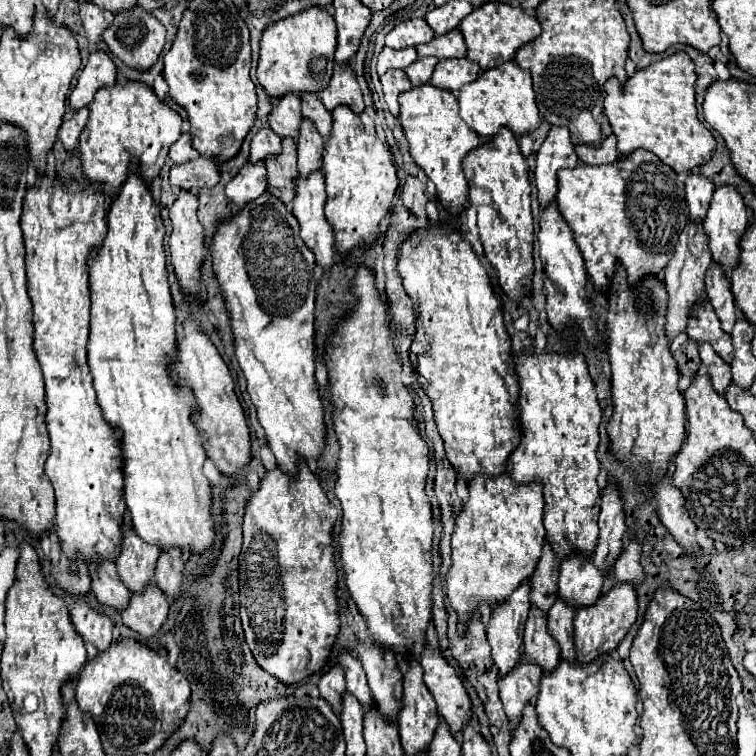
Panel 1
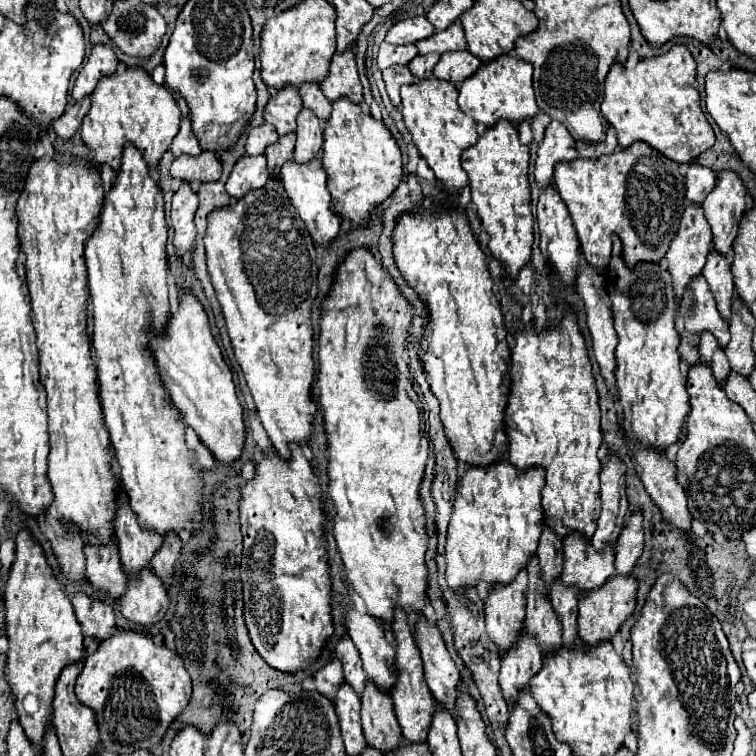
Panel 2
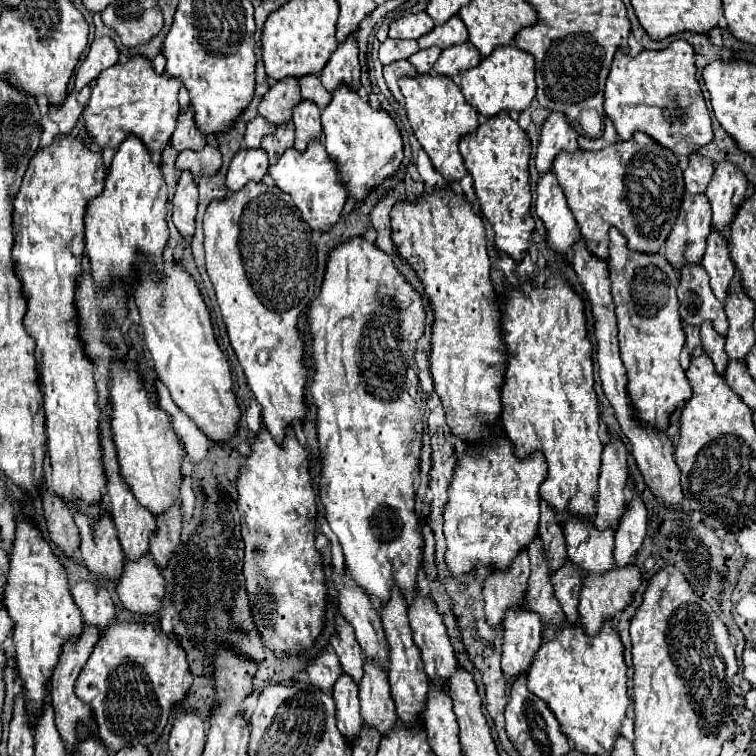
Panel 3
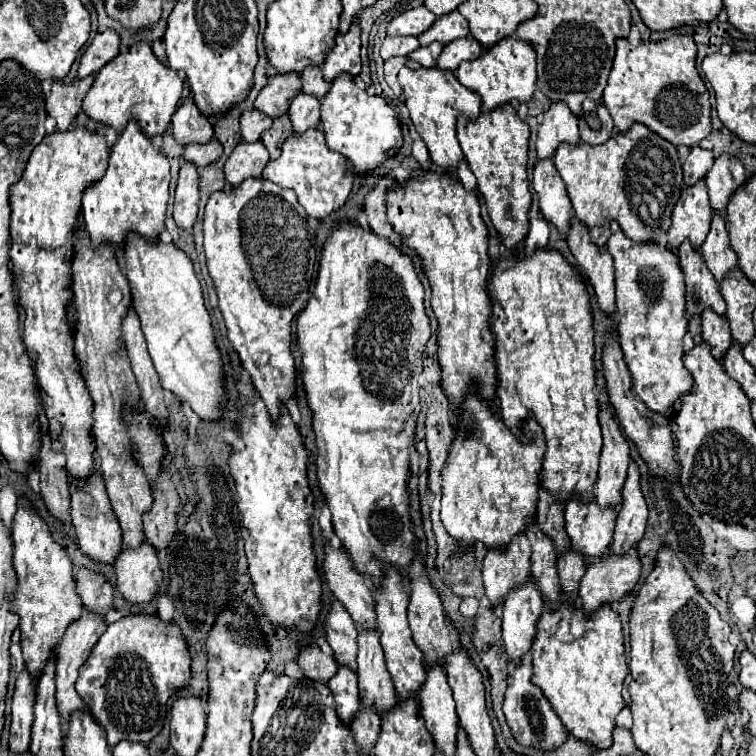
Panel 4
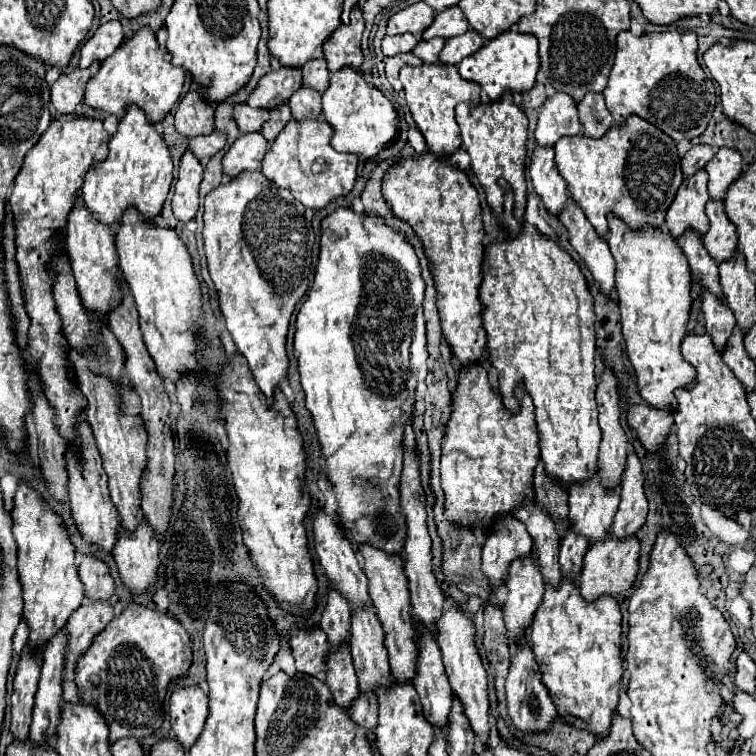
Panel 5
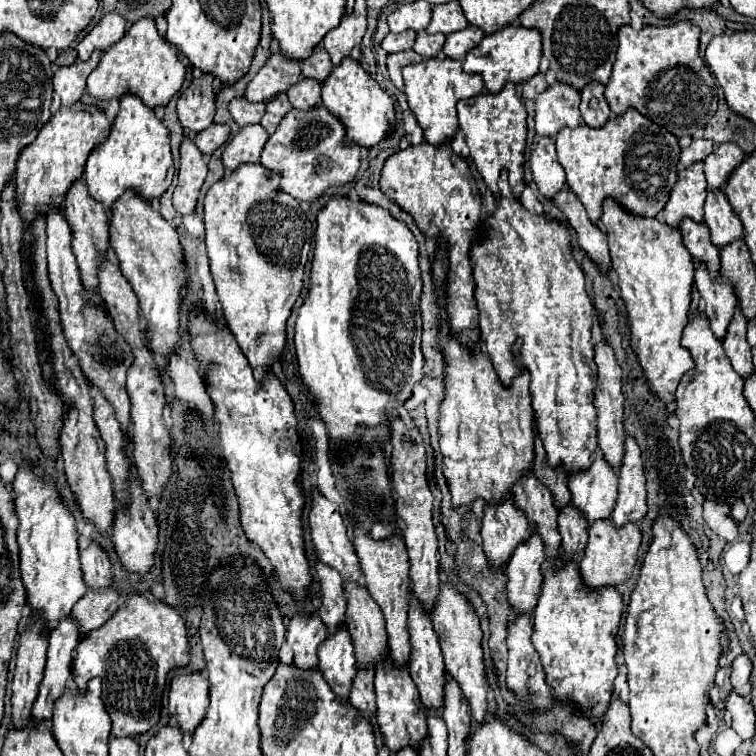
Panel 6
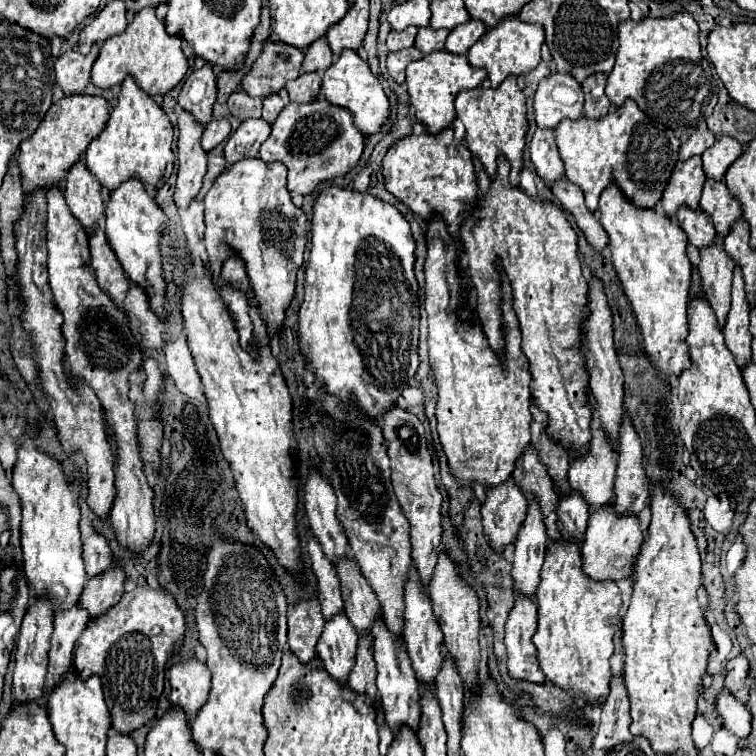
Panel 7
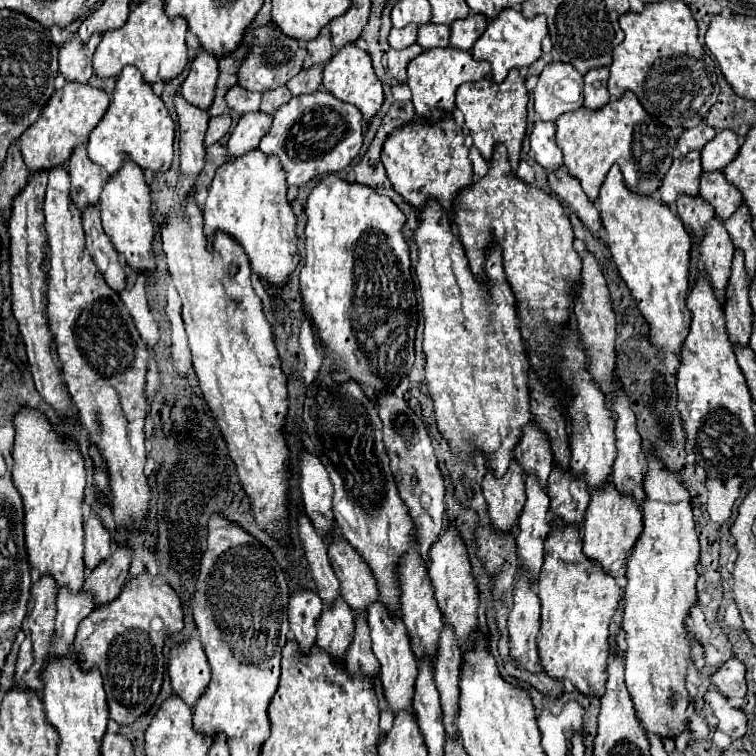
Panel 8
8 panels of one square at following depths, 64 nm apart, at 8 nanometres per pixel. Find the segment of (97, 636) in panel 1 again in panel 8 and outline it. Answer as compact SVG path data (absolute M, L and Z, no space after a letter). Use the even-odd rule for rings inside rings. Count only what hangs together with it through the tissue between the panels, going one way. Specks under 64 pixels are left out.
M92 512L90 520L86 524L86 538L84 538L84 562L88 570L94 570L100 562L104 562L110 556L110 534L98 520L98 516Z

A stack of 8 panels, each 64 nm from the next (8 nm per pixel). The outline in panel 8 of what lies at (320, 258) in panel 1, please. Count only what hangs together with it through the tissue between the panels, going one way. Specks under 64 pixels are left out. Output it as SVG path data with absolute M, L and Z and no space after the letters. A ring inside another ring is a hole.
M324 90L296 96L274 116L270 132L260 140L260 152L280 158L288 186L304 188L310 180L324 174L342 172L362 148L362 114L352 104L344 104Z

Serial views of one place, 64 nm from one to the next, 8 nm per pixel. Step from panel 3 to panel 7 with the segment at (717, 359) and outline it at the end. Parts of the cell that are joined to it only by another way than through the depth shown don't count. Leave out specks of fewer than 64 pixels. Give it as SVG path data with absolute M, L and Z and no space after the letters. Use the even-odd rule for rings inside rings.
M716 238L710 248L704 248L700 252L698 274L702 280L702 292L708 304L712 304L712 310L716 312L720 328L726 324L726 316L730 312L732 270L732 262L722 250L722 238Z

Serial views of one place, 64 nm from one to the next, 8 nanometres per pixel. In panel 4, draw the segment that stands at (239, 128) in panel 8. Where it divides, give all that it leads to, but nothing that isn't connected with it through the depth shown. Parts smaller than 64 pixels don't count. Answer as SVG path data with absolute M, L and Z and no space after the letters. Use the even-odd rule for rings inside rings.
M240 142L226 160L224 166L226 182L230 186L238 186L246 178L258 178L262 176L266 162L268 162L268 152L260 142L254 144Z

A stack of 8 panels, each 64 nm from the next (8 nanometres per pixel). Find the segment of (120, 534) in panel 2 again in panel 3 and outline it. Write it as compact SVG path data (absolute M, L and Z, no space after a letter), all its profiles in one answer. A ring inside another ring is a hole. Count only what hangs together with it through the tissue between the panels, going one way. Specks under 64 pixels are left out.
M104 418L104 422L100 424L100 430L102 430L102 448L104 448L104 466L106 466L106 476L108 476L108 498L110 498L110 514L112 514L112 520L114 520L114 526L118 530L118 538L120 538L120 544L122 544L122 550L124 550L124 558L126 560L138 560L142 556L148 554L148 542L150 542L150 536L156 534L156 520L154 516L138 506L134 494L130 492L128 484L124 482L124 478L120 476L120 466L118 466L118 460L116 460L116 446L112 442L112 432L110 432L110 422L108 418Z

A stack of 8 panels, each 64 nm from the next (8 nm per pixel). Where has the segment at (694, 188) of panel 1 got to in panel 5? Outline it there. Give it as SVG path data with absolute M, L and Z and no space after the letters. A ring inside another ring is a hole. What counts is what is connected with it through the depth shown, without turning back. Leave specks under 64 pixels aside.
M694 144L686 156L682 158L682 172L684 176L694 176L694 172L702 170L714 158L714 150L706 144Z

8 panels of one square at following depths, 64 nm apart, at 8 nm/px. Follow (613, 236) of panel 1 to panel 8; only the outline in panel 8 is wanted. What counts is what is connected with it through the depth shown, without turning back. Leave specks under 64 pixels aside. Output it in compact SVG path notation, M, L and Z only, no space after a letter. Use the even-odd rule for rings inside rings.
M626 92L620 100L608 102L602 110L588 110L588 108L580 108L578 112L568 112L564 116L560 116L560 120L556 122L556 144L560 146L562 154L564 154L564 166L566 170L580 180L586 196L590 200L598 198L600 186L606 180L606 172L610 170L612 164L620 166L624 184L634 190L636 194L646 194L652 196L658 190L658 184L662 182L662 176L668 172L672 160L674 160L674 146L676 146L676 136L672 134L670 128L666 126L658 126L654 122L654 118L640 106L640 102L636 100L636 96L632 92Z

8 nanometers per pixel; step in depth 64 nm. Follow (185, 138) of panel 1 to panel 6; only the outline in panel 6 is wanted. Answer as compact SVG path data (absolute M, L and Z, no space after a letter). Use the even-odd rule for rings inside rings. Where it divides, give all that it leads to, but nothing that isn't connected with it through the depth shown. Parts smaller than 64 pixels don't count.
M202 74L178 98L178 120L184 130L202 132L214 122L214 84L212 76Z

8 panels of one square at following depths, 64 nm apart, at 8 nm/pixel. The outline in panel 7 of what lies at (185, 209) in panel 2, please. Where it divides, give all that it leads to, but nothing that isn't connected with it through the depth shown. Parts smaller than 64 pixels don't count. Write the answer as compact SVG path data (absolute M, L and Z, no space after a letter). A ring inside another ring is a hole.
M188 112L178 116L178 182L174 190L174 204L188 208L202 188L206 174L206 152L200 146L202 126Z

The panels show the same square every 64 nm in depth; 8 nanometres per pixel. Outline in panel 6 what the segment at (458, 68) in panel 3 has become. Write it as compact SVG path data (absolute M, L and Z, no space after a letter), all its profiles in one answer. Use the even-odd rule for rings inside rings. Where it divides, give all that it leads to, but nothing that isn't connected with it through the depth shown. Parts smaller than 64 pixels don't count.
M468 26L466 30L460 30L460 32L446 36L446 44L444 44L442 52L446 58L464 60L464 56L482 42L482 38L484 38L484 32L480 28Z

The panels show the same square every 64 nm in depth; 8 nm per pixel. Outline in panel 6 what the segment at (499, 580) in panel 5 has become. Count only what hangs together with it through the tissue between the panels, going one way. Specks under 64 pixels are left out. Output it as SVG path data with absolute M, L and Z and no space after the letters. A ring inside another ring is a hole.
M510 498L498 506L484 508L480 534L484 540L484 554L488 566L490 570L498 570L514 554L514 548L522 544L522 540L528 540L530 522Z

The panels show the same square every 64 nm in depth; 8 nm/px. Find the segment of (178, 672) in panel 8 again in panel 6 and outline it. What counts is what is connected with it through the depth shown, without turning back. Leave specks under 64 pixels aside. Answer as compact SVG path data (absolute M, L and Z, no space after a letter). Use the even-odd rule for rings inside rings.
M182 672L170 684L170 716L184 734L194 734L208 708L208 680L202 672Z

